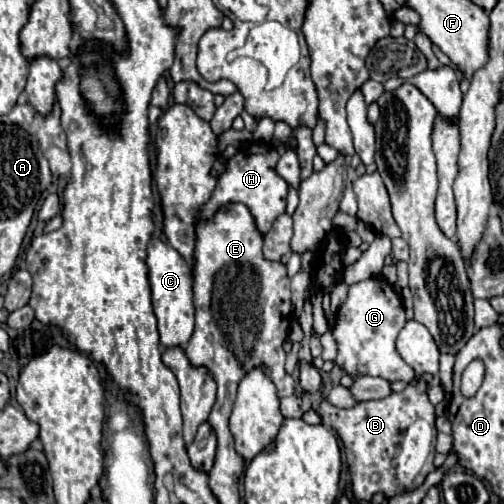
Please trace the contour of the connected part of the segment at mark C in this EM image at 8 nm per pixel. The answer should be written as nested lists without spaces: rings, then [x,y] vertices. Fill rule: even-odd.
[[[152,238],[148,244],[148,282],[154,314],[158,318],[160,342],[168,346],[186,346],[194,332],[194,304],[192,304],[192,268],[190,264],[168,244]]]

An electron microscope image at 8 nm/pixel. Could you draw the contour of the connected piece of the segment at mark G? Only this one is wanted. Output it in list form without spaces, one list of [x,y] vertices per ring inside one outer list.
[[[368,278],[348,286],[346,302],[336,312],[336,322],[332,328],[332,336],[338,344],[336,364],[350,376],[382,376],[388,380],[410,382],[416,374],[414,370],[400,358],[394,342],[398,332],[404,328],[404,306],[400,296],[394,292],[390,284],[382,278]]]

